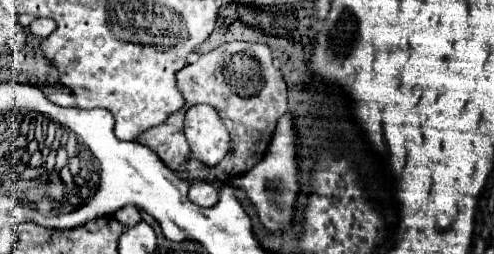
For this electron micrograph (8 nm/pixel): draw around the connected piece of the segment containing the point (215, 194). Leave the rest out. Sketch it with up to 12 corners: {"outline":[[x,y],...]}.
{"outline":[[207,182],[189,188],[189,200],[211,208],[219,200],[219,190]]}

